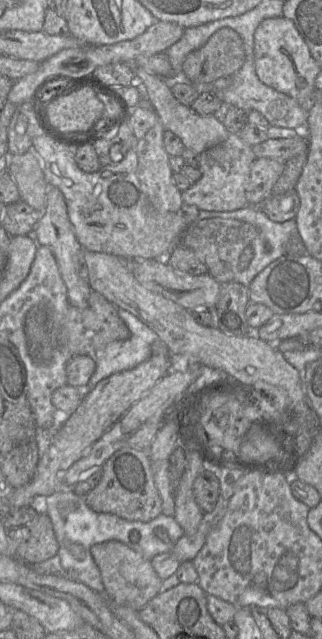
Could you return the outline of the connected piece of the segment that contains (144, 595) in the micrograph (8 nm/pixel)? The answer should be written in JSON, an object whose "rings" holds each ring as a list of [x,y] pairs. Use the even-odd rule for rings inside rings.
{"rings":[[[106,541],[93,545],[91,555],[100,571],[104,596],[112,603],[140,611],[159,592],[162,581],[152,567],[151,560],[120,541]]]}

